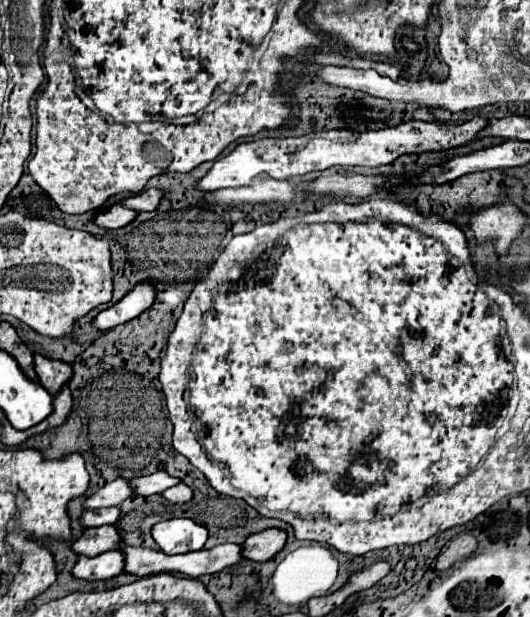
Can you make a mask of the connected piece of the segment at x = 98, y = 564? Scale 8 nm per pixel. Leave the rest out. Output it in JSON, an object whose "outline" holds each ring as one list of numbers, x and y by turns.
{"outline":[[107,551,101,553,97,557,83,557,79,555,75,567,73,567,73,575,79,579,113,579,117,575,125,573,125,553,121,551]]}

